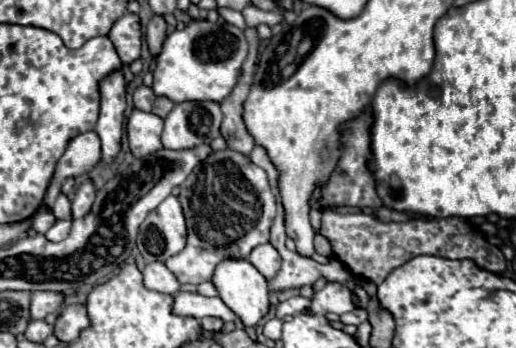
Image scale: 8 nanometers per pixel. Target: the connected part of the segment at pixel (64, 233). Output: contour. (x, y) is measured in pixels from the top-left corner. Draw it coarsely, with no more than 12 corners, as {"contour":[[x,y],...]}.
{"contour":[[57,220],[45,238],[59,242],[69,236],[71,222]]}

